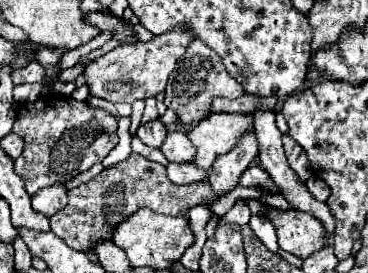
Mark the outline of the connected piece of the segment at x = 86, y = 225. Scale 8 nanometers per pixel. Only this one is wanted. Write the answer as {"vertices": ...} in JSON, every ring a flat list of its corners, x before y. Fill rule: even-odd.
{"vertices":[[131,154,127,160,117,162,115,166,105,168,101,174,97,174,87,184,81,184,73,190,69,190,69,202,63,210,51,216,51,230,67,242,67,246,75,250,89,250,93,248,95,240,111,240,109,232,127,216,131,216,135,210,147,206,157,212,165,212,167,216,179,216,185,210,203,204,205,200,215,200,217,194,213,194,209,182,195,182,195,184,173,184,167,174,165,166,151,162,139,154]]}

